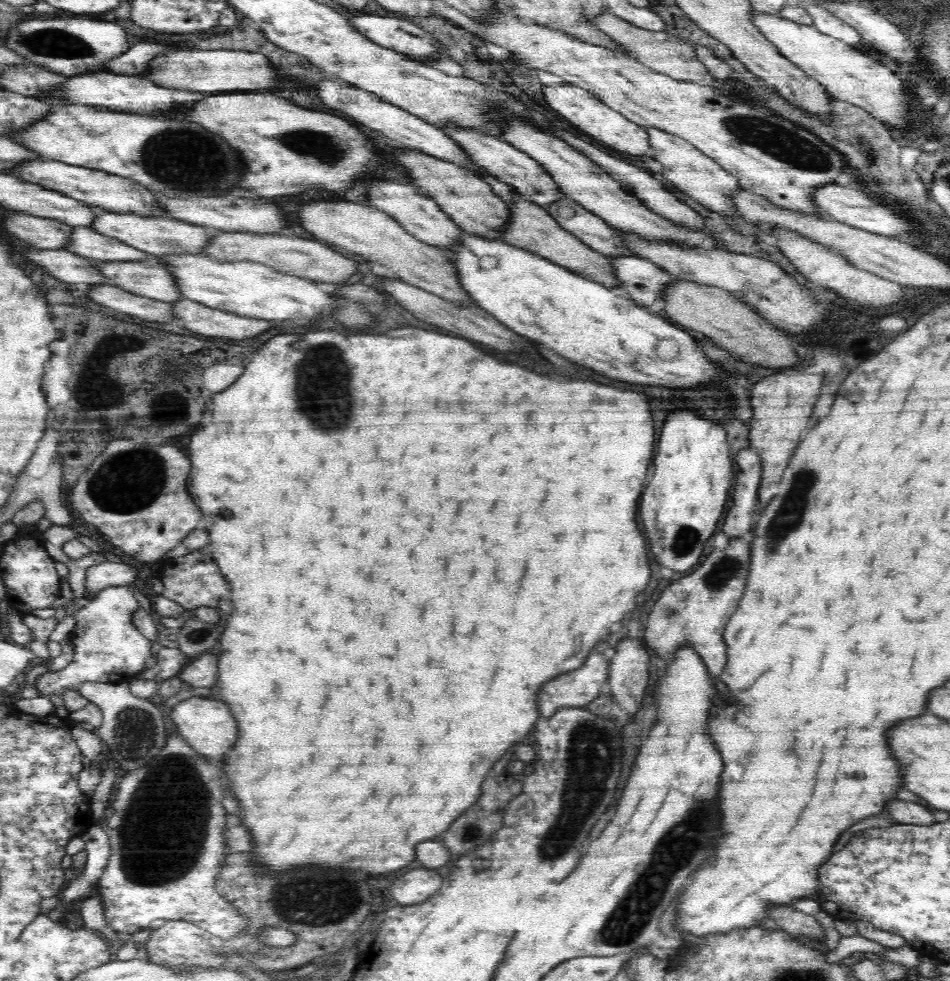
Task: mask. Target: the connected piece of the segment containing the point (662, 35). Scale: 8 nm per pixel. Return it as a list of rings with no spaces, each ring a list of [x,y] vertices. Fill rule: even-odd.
[[[600,14],[590,20],[598,30],[605,32],[609,37],[624,47],[628,56],[634,58],[643,64],[646,68],[654,72],[671,76],[673,79],[681,81],[690,81],[694,84],[718,87],[724,80],[714,80],[712,75],[706,70],[706,67],[697,59],[695,48],[685,40],[680,40],[675,36],[670,36],[667,31],[654,32],[644,28],[638,28],[636,25],[620,19],[616,15]]]

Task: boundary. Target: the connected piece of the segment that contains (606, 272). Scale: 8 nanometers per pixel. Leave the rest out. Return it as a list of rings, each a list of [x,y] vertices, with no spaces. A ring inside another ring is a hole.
[[[521,198],[507,205],[509,219],[507,227],[501,232],[501,236],[505,238],[508,244],[548,259],[553,264],[567,268],[573,273],[578,273],[588,280],[603,284],[609,289],[617,288],[614,267],[612,267],[609,257],[596,252],[578,240],[571,232],[564,230],[556,222],[556,219],[548,214],[546,208]]]

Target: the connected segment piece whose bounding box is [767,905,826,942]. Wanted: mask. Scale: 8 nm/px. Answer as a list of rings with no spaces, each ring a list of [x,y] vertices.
[[[772,905],[767,914],[778,928],[794,938],[802,935],[812,940],[826,940],[824,931],[814,916],[802,913],[790,905]]]

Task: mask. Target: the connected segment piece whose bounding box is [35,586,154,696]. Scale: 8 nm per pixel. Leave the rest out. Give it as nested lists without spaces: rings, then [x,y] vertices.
[[[130,586],[106,587],[96,593],[92,600],[75,612],[76,624],[71,632],[71,642],[75,653],[73,661],[59,671],[44,673],[36,677],[39,696],[49,696],[51,692],[76,690],[82,682],[110,684],[129,683],[136,674],[145,669],[146,660],[152,655],[152,641],[142,635],[132,622],[133,612],[140,608]]]

